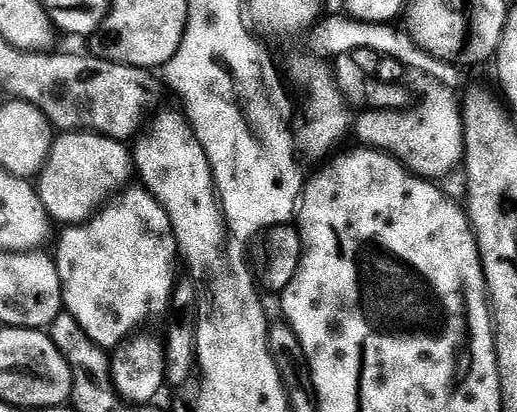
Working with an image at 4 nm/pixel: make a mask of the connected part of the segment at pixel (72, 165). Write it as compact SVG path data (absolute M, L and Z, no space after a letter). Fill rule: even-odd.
M67 131L56 136L51 154L47 156L47 164L37 177L39 198L47 208L48 218L62 223L86 221L112 191L124 184L122 181L132 167L132 154L122 141L112 141L110 137L100 137L98 133L86 131Z

